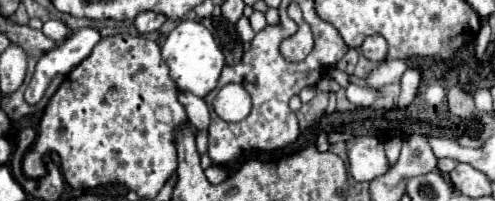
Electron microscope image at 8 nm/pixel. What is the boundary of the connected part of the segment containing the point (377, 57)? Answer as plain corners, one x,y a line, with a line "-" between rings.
380,34
368,36
364,40
364,44
360,46
360,52
372,62
384,62
386,54
388,54
388,42

